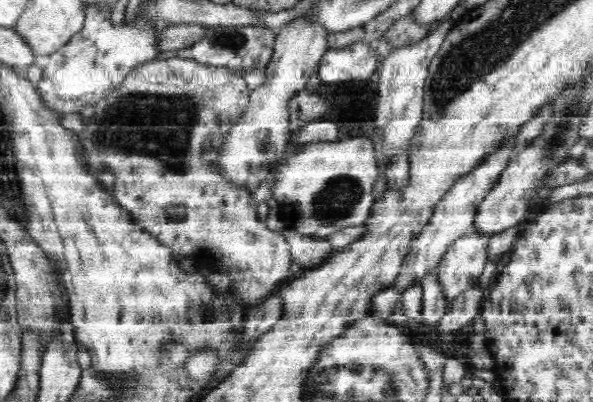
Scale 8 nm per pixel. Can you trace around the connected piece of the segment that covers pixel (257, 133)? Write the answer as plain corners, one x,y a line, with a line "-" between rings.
296,18
286,26
276,30
276,33
273,55
266,66
266,82
258,90
251,90
246,110
242,112
241,117
234,122
225,137
221,139
218,157
214,162
214,169
217,169
223,178
229,178
235,186
241,186
242,189
252,191
267,178
271,172
272,164
282,159
289,148
291,137
290,100
306,89
308,79
317,72
317,65
328,50
326,37
329,31
318,25
317,22
313,22
311,18

